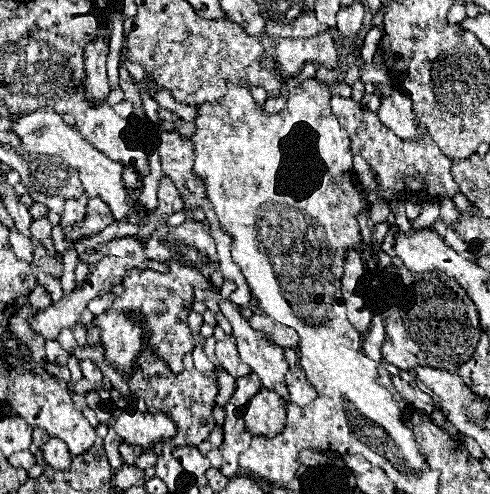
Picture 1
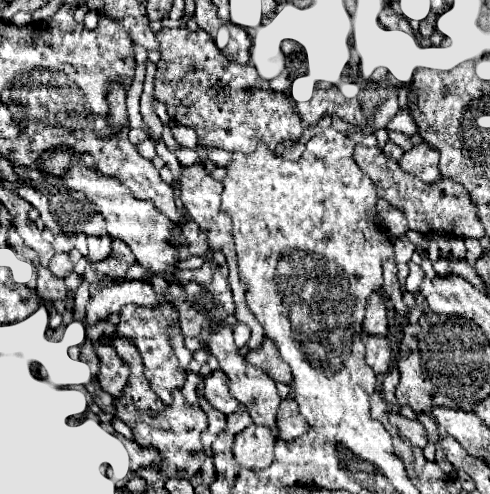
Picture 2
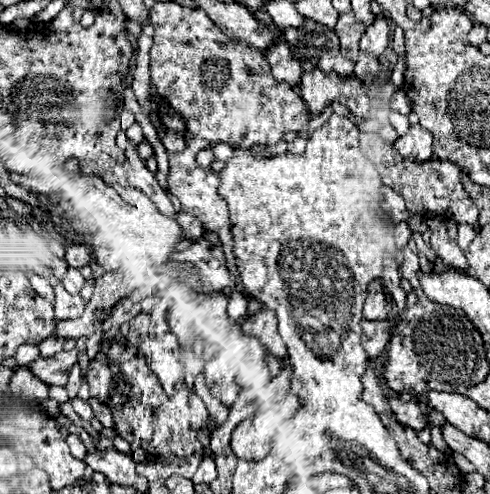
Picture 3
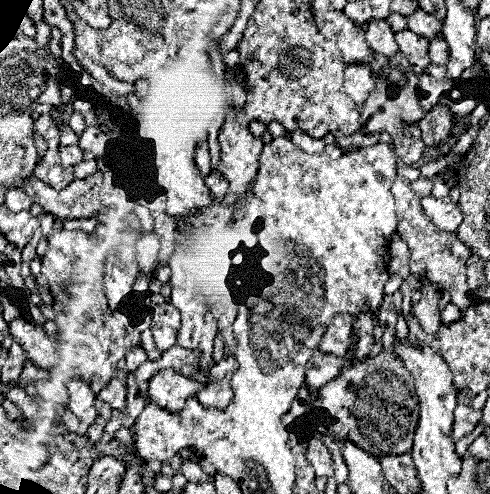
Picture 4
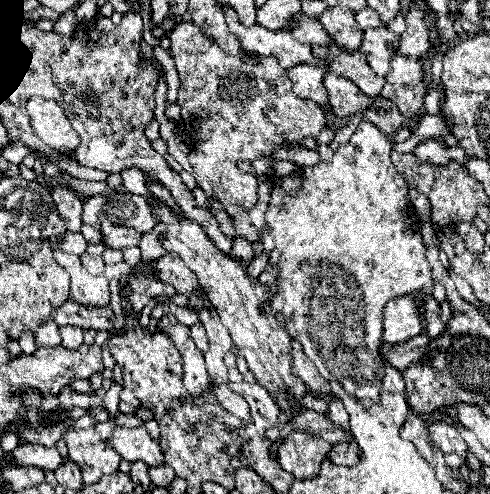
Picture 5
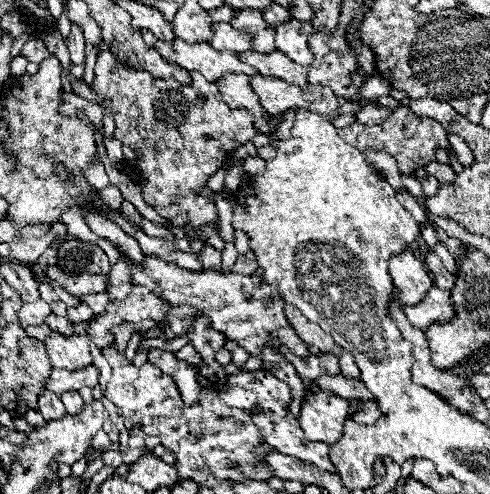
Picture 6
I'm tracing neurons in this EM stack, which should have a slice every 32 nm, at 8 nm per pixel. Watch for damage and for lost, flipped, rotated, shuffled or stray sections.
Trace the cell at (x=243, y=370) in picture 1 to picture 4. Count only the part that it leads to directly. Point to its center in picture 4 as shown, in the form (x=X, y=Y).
(x=166, y=324)

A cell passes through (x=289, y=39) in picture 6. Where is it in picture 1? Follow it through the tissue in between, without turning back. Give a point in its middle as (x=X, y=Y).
(x=328, y=3)

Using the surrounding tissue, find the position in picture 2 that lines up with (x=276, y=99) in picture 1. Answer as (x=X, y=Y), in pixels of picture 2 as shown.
(x=295, y=147)

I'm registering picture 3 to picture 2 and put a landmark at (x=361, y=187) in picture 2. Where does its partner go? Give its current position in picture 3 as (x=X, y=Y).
(x=363, y=175)

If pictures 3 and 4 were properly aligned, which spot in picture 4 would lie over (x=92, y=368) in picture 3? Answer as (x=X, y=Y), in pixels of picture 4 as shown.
(x=52, y=244)

